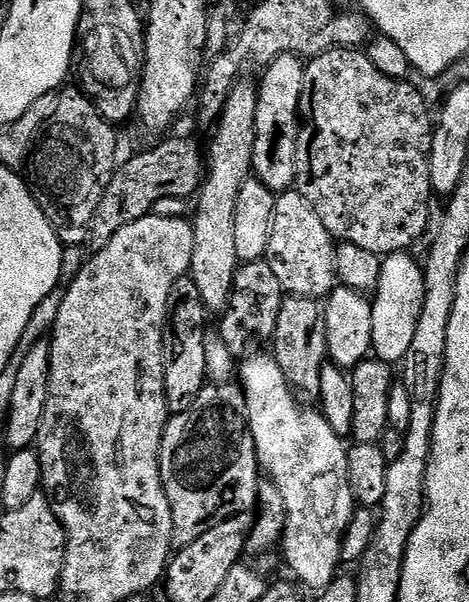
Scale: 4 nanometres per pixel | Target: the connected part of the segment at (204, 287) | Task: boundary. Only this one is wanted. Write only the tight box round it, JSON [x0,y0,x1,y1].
[190,78,258,313]

